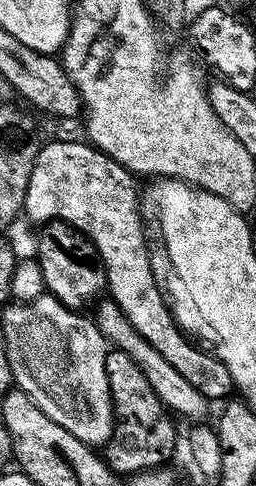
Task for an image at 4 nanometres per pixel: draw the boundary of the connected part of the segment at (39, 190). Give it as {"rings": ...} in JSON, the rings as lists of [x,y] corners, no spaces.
{"rings":[[[88,141],[49,142],[37,151],[37,159],[31,168],[29,183],[25,189],[24,217],[36,224],[47,222],[66,222],[75,227],[80,234],[86,234],[97,249],[97,254],[105,266],[107,294],[122,309],[135,332],[155,348],[192,385],[208,400],[225,400],[234,393],[231,372],[208,349],[200,350],[196,341],[190,340],[185,331],[177,324],[170,305],[157,287],[157,281],[149,259],[149,244],[145,236],[145,223],[141,221],[141,200],[137,186],[138,179],[127,169],[120,166],[111,156],[107,156]]]}

